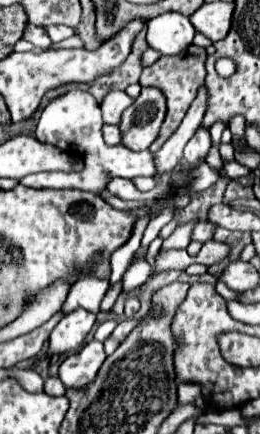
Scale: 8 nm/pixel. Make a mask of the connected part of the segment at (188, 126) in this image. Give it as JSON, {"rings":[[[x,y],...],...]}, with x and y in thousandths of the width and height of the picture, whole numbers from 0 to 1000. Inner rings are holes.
{"rings":[[[765,198],[758,226],[742,230],[735,249],[719,253],[704,281],[688,286],[688,295],[635,323],[635,332],[588,355],[588,373],[604,382],[604,406],[619,410],[627,401],[658,396],[696,369],[704,369],[704,341],[719,332],[719,323],[742,313],[742,304],[758,300],[758,290],[773,286],[773,272],[788,267],[788,244],[796,244],[796,207],[788,198]]]}

